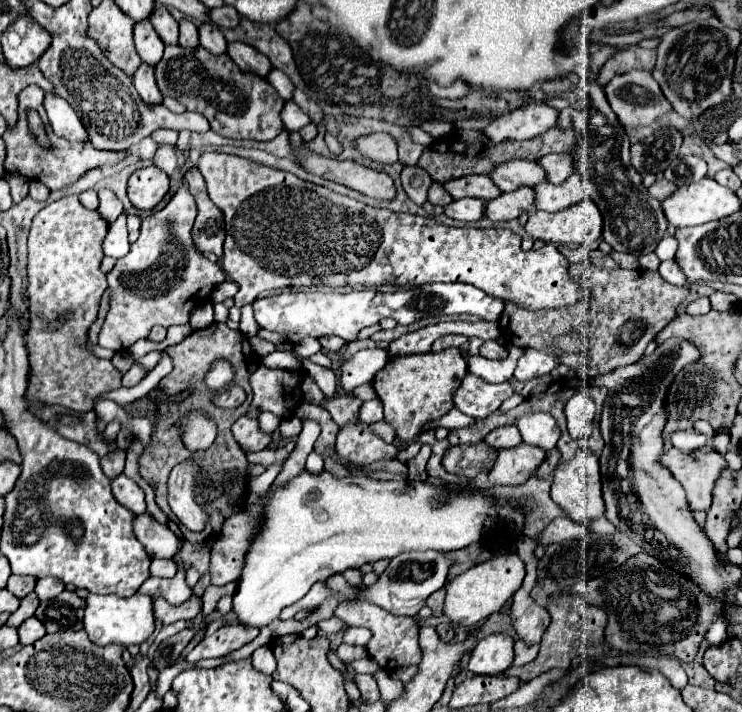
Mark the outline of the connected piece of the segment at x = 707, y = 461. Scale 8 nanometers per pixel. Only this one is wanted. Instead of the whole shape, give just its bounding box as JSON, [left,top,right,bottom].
[660,444,726,510]

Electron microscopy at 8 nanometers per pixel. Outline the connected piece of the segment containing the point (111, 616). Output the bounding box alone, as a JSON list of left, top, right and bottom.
[84,594,154,648]

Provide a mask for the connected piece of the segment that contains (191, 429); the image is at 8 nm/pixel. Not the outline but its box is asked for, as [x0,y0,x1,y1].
[182,412,216,452]

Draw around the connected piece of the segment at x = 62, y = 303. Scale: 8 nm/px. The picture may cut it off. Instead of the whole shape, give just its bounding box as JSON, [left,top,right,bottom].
[26,196,122,414]

